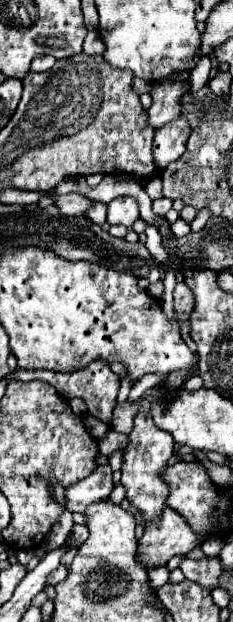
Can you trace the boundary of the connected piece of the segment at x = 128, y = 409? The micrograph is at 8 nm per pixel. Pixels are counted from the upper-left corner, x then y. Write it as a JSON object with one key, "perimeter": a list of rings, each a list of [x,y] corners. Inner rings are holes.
{"perimeter":[[[139,402],[135,404],[123,404],[123,406],[117,406],[115,412],[113,412],[113,424],[111,428],[115,432],[123,432],[123,434],[129,434],[133,430],[133,418],[137,414],[137,408],[139,408]]]}

